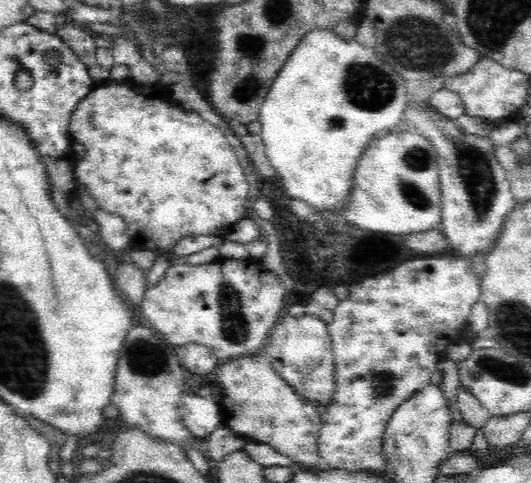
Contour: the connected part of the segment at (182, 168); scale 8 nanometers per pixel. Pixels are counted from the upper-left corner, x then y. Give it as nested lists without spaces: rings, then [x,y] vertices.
[[[107,81],[98,85],[94,90],[81,100],[81,103],[74,109],[69,121],[69,133],[74,143],[81,143],[85,147],[86,157],[77,160],[73,167],[76,186],[85,186],[95,201],[98,209],[105,212],[115,213],[121,216],[127,224],[127,231],[130,235],[131,248],[150,249],[155,253],[169,251],[180,239],[189,236],[226,236],[229,228],[239,220],[246,217],[245,203],[247,203],[247,193],[249,193],[249,183],[247,175],[243,171],[239,158],[223,132],[212,123],[205,121],[198,113],[189,109],[183,109],[176,101],[170,98],[169,90],[163,87],[160,82],[154,85],[137,85],[130,81],[123,83]]]

